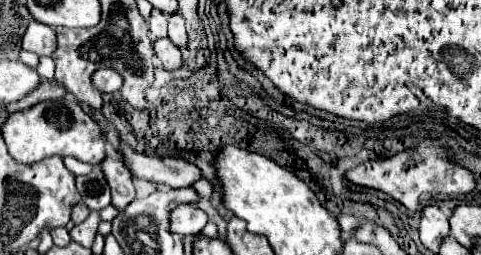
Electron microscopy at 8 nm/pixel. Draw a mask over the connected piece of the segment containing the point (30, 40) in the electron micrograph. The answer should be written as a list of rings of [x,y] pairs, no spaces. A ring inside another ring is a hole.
[[[30,21],[26,35],[22,39],[22,49],[36,55],[52,55],[56,51],[56,31],[38,21]]]

